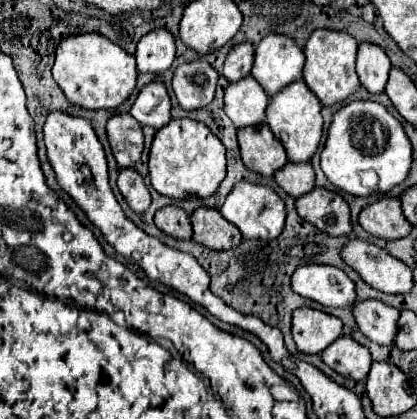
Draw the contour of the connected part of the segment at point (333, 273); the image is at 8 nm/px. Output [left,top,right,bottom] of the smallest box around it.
[292,264,356,306]

